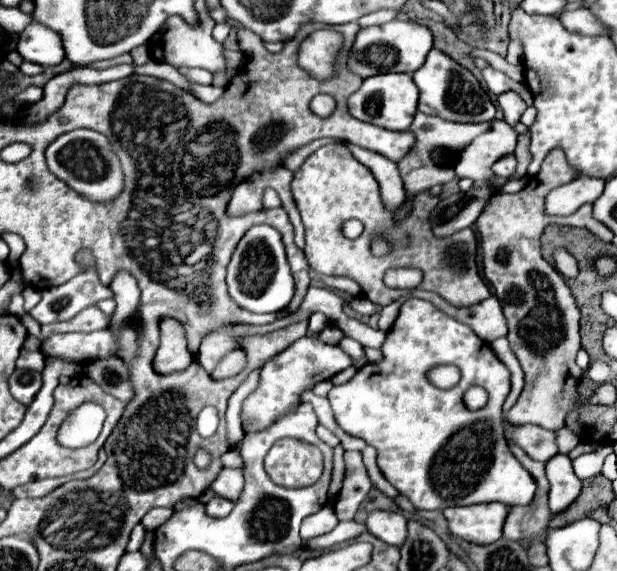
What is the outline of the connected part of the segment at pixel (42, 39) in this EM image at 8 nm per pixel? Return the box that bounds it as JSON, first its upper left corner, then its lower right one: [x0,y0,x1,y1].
[16,20,66,66]

